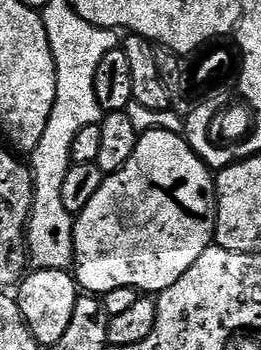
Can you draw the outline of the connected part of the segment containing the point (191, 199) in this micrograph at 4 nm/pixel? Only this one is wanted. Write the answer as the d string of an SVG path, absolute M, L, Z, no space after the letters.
M165 129L140 133L139 142L125 167L104 176L89 207L74 218L73 276L87 295L102 295L117 287L139 290L143 295L165 292L201 255L210 249L215 236L215 177L212 170L187 144L186 136Z

